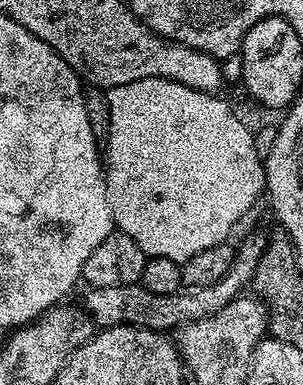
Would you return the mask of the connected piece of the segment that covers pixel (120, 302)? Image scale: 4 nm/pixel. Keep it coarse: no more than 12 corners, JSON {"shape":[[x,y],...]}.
{"shape":[[248,235],[222,280],[188,294],[144,284],[89,289],[100,328],[175,331],[251,285],[267,237]]}

